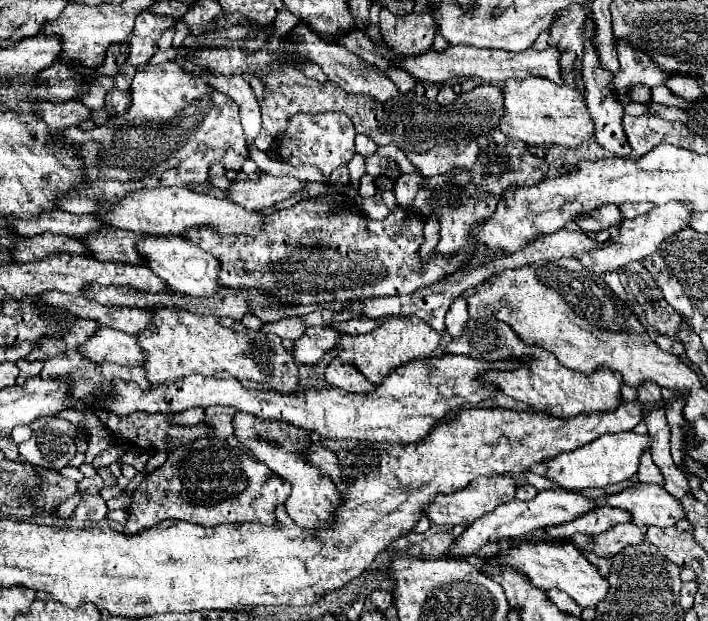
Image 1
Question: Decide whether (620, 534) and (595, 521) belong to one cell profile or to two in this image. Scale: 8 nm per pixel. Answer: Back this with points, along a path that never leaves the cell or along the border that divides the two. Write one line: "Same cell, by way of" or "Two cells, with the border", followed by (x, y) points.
Two cells, with the border (566, 541), (576, 534), (586, 536), (599, 535), (599, 533), (604, 533), (607, 529), (612, 528), (612, 526), (632, 522)

